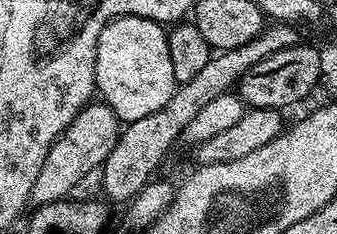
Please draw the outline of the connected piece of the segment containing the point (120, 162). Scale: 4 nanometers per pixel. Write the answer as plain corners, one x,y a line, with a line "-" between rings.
277,21
263,26
262,32
248,41
248,45
215,54
208,65
204,65
204,69
200,69
200,73
192,77
192,81
177,84
174,96
170,98
168,105
164,105
164,109
156,109
156,113
148,113
148,117
140,117
140,121
125,124
112,153
108,153
100,168
102,191
107,195
105,198
111,204
122,203
121,205
129,204
131,199
136,198
157,176
154,174
157,173
158,166
165,161
174,142
185,136
196,113
200,113
200,109
204,109
204,105
210,104
214,98
227,94
248,73
248,69
252,69
252,65
280,53
285,47
299,46
298,31
297,26

